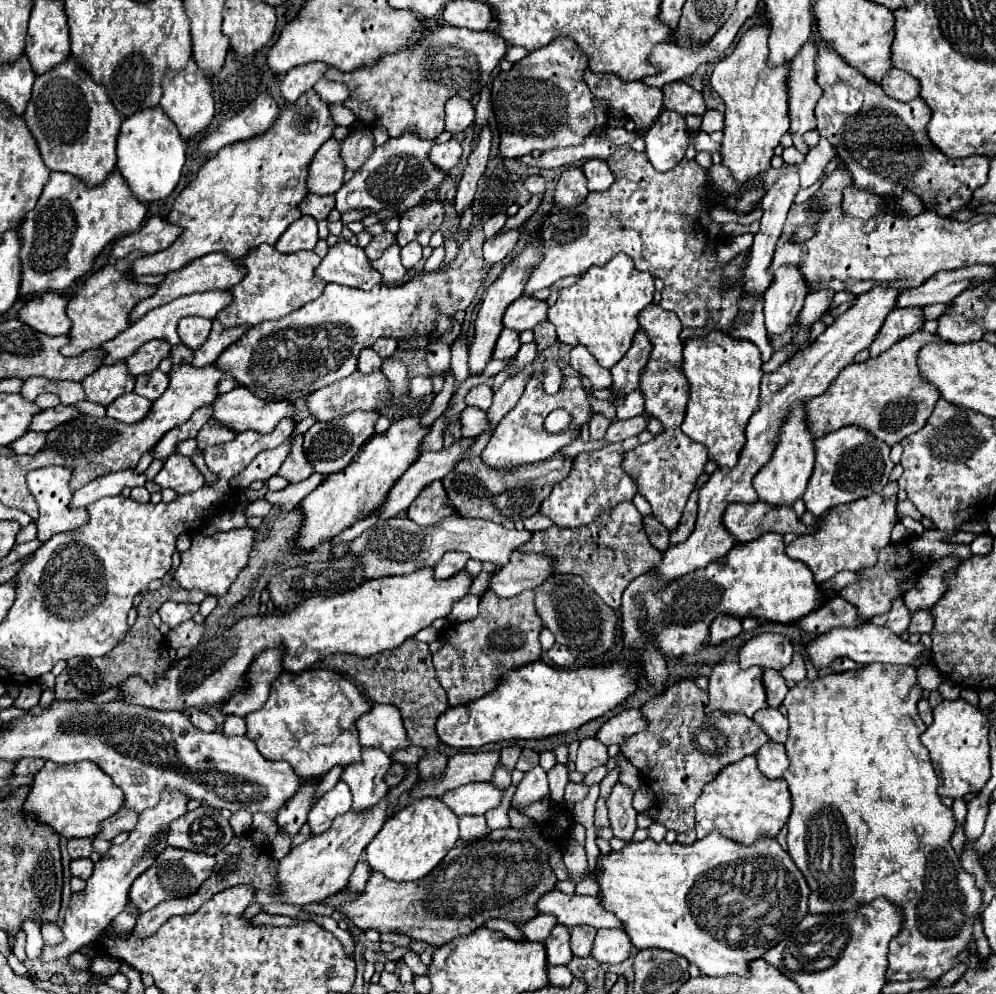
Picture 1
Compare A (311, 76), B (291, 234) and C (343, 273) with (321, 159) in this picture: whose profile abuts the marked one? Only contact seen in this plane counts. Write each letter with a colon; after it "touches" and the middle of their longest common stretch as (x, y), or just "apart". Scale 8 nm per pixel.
A: apart
B: apart
C: apart

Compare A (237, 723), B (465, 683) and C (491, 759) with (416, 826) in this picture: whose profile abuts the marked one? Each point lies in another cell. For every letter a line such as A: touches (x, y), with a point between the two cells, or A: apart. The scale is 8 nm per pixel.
A: apart
B: apart
C: touches (427, 796)

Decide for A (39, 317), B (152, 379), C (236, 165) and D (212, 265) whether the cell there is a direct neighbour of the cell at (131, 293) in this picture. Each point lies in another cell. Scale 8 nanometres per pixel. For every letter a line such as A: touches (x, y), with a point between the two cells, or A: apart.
A: touches (68, 316)
B: apart
C: touches (133, 263)
D: touches (139, 302)

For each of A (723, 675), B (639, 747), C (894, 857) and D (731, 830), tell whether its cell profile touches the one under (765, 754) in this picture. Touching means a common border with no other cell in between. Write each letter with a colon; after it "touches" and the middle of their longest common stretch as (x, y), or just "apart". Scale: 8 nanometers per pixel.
A: apart
B: touches (760, 746)
C: touches (787, 758)
D: touches (762, 772)

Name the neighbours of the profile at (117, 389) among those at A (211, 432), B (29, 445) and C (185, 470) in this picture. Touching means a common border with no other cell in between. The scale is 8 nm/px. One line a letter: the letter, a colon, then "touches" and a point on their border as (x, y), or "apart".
A: apart
B: apart
C: apart

